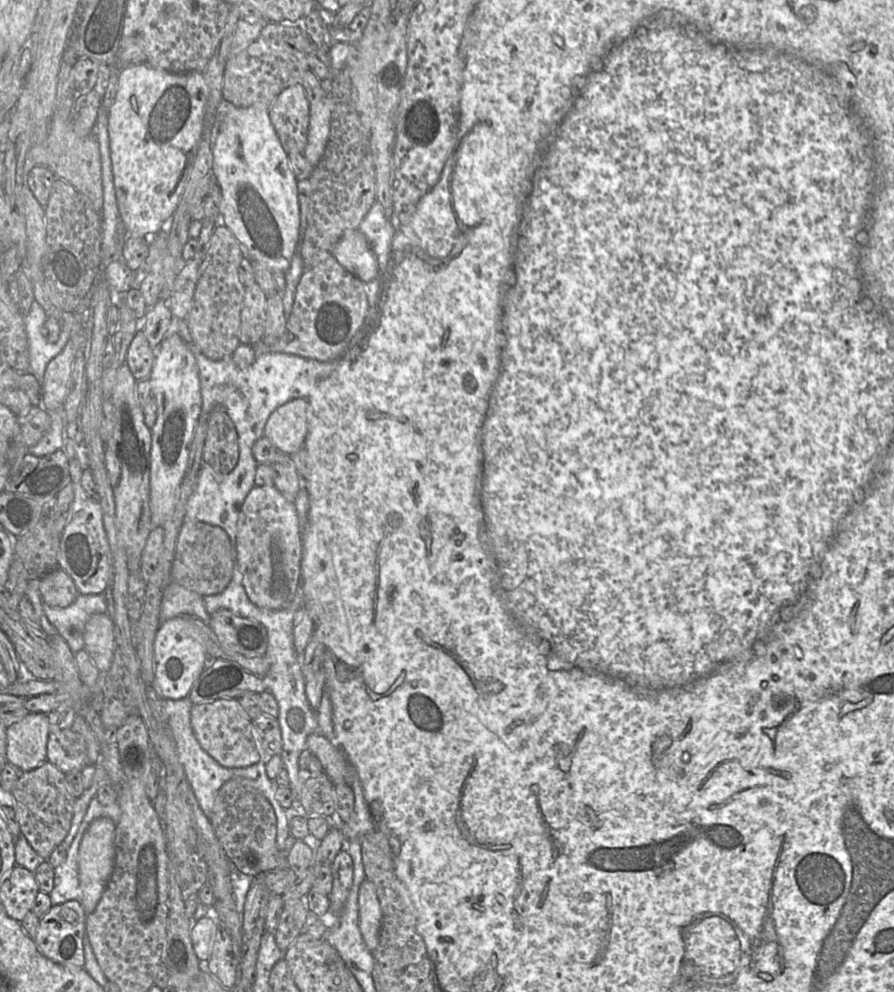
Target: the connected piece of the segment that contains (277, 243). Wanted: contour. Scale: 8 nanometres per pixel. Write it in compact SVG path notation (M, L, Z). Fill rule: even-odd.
M236 107L228 113L212 145L212 176L221 189L220 212L247 255L270 271L285 273L298 251L298 181L270 121L268 107Z

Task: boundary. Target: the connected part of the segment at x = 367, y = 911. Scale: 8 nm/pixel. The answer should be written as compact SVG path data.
M366 878L359 888L358 911L360 932L372 953L379 942L382 912L375 886Z

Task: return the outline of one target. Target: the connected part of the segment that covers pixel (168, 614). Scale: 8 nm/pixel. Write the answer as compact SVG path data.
M170 581L163 593L159 620L161 623L180 615L197 617L205 623L209 623L211 619L204 596Z

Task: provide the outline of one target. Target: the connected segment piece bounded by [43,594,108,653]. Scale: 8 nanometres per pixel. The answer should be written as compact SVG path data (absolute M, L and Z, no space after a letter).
M79 594L76 600L65 608L54 608L43 602L43 608L50 622L76 653L85 648L85 626L95 614L106 613L108 603L104 594Z

